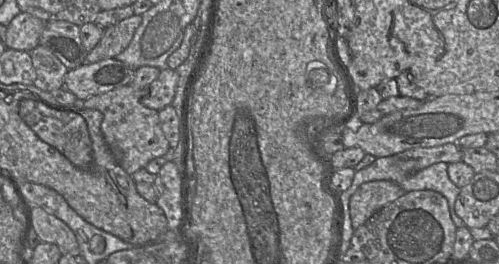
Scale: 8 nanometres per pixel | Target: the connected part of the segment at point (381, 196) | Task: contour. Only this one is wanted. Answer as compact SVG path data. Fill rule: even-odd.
M375 180L361 184L349 201L350 217L355 229L387 204L405 194L405 190L389 180Z

